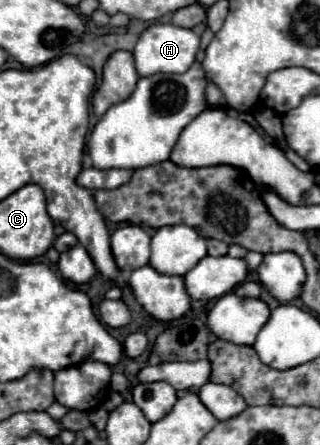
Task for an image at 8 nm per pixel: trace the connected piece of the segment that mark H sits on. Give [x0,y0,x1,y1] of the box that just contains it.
[133,23,199,77]

